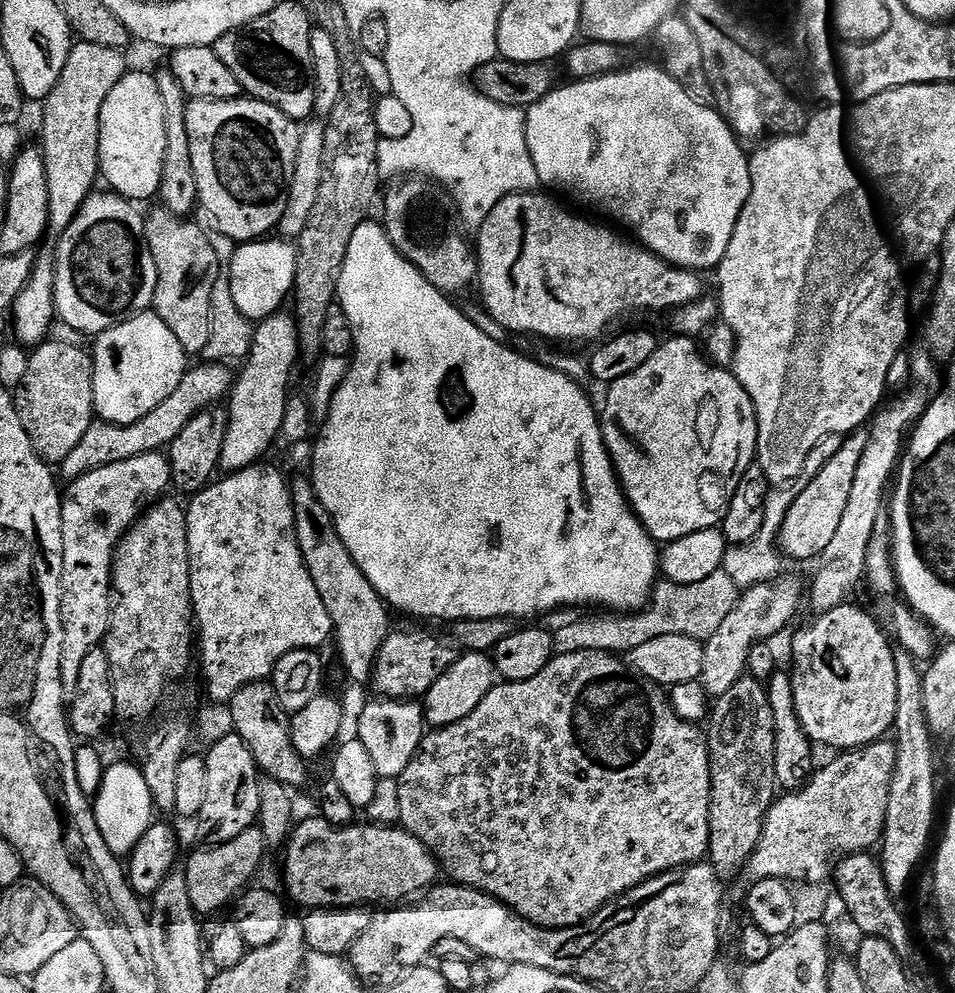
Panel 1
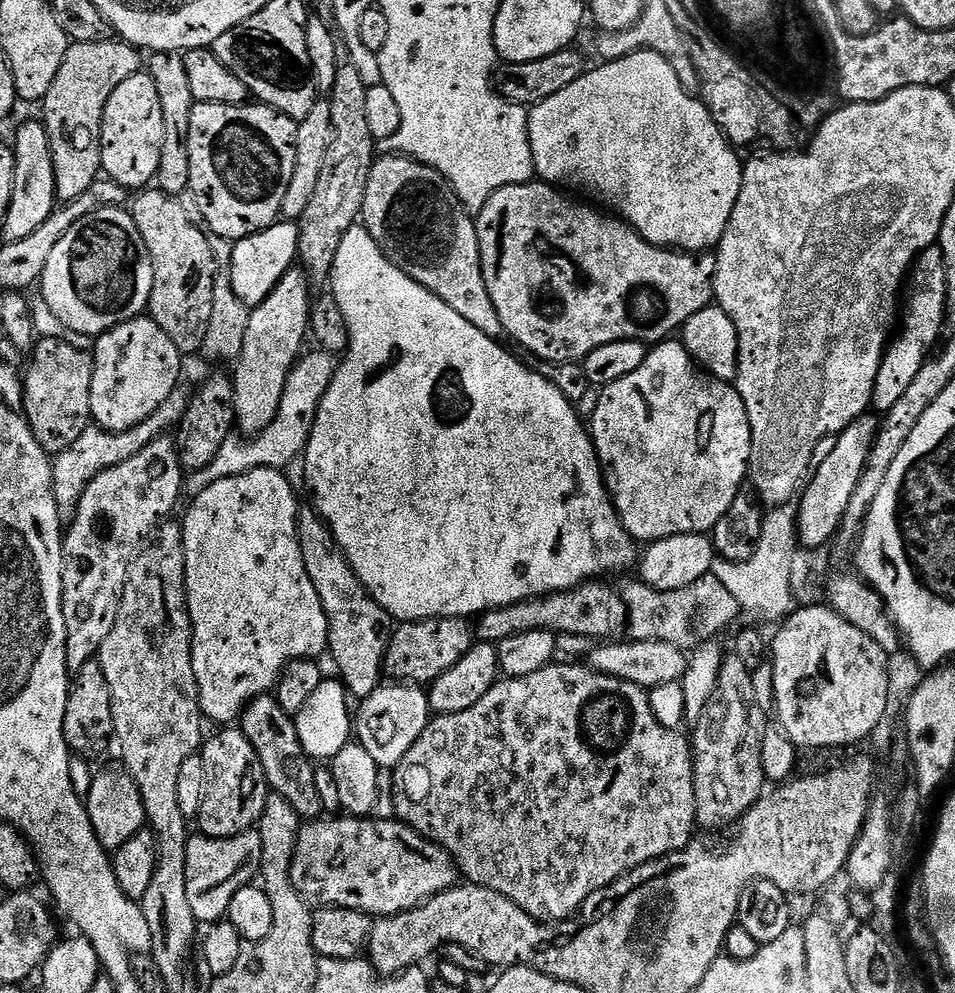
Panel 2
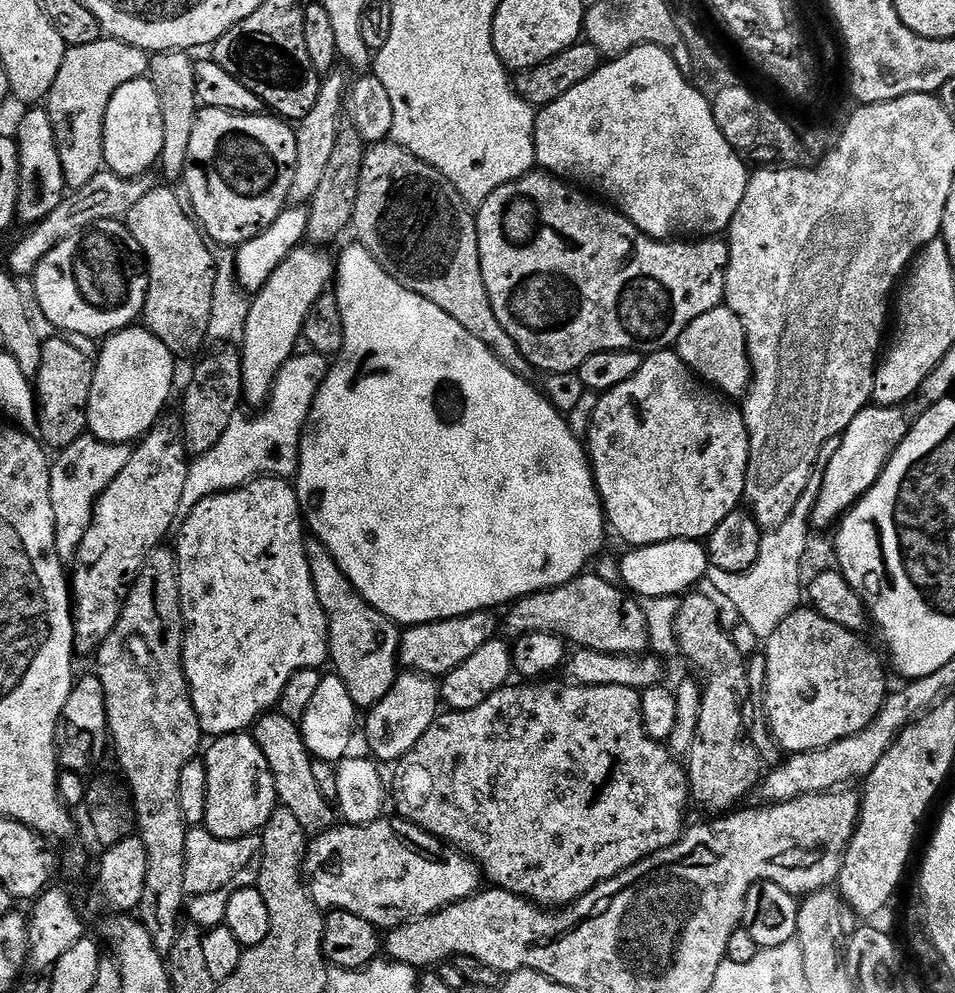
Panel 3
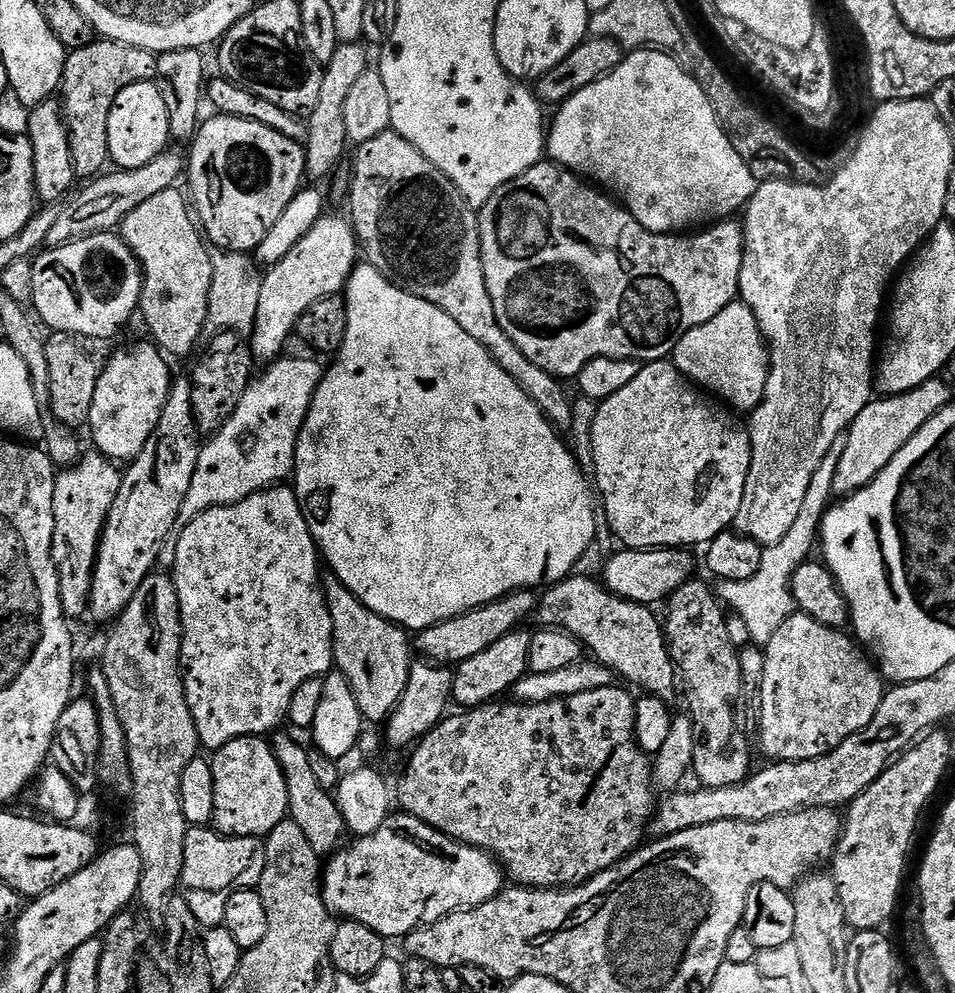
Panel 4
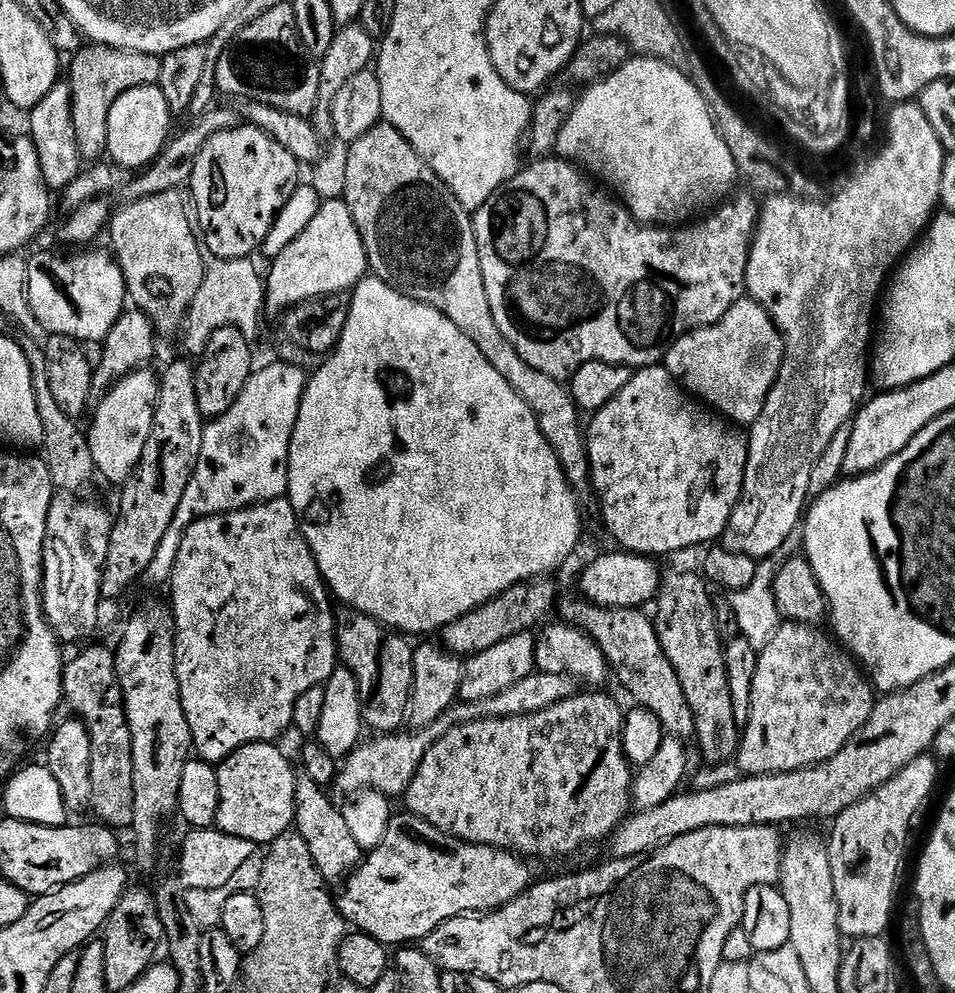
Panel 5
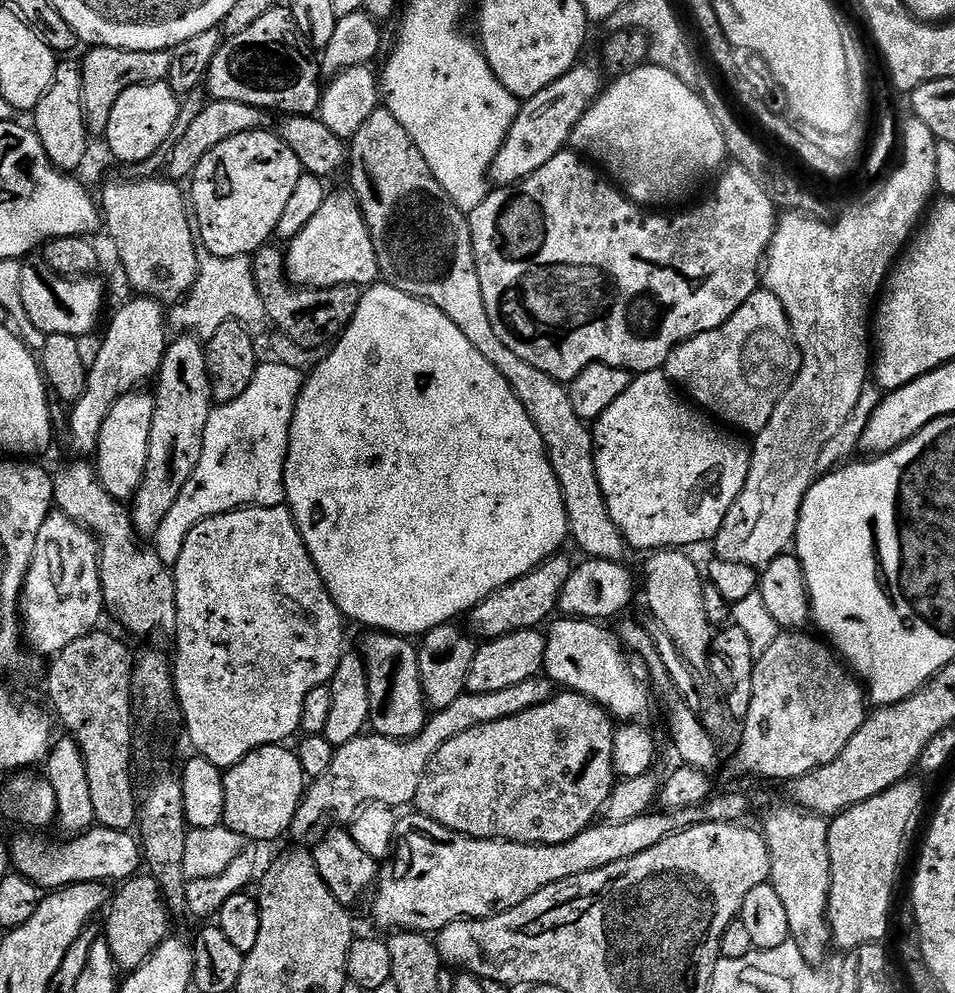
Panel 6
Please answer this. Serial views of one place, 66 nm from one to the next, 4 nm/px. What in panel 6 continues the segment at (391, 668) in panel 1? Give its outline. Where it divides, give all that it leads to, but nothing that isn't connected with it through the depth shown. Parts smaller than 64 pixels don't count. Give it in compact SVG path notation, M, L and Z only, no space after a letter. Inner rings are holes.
M557 554L551 556L545 564L539 564L530 574L502 586L493 596L486 597L480 605L472 609L471 631L477 637L480 635L481 641L487 642L502 638L506 634L539 629L545 622L551 621L559 609L562 586L566 586L566 578L570 578L573 567L573 561L568 561L564 554Z

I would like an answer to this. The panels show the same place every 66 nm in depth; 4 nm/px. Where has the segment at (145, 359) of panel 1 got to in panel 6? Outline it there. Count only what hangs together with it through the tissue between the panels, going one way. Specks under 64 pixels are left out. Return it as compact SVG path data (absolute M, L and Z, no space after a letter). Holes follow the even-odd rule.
M148 390L127 392L125 396L118 398L118 402L114 402L110 414L106 414L106 420L102 422L102 430L98 434L98 442L96 443L94 453L96 476L102 482L106 494L110 494L115 500L121 502L131 501L132 497L135 496L146 470L146 454L150 446L150 426L154 422L156 397L151 391L144 391Z

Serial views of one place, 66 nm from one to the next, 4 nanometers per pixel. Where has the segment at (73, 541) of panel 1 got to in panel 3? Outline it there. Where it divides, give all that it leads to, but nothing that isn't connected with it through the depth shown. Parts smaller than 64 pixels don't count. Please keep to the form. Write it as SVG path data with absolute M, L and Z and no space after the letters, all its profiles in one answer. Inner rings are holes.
M164 418L156 427L135 445L130 462L110 486L97 498L90 526L86 530L86 538L82 538L82 546L78 550L74 567L70 572L70 595L72 598L72 621L76 635L75 651L91 657L100 651L106 638L114 630L118 618L124 609L124 599L130 594L132 584L138 578L148 555L165 543L164 535L177 527L175 514L185 489L190 457L184 445L184 434L179 419Z

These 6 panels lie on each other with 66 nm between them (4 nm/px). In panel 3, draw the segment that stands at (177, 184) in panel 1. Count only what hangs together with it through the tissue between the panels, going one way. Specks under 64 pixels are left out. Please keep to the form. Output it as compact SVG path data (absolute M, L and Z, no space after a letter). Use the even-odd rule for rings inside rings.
M175 48L165 52L151 53L146 79L158 90L158 106L162 106L162 154L158 161L158 172L168 180L183 181L190 137L194 134L194 122L198 105L194 90L196 60L187 51Z

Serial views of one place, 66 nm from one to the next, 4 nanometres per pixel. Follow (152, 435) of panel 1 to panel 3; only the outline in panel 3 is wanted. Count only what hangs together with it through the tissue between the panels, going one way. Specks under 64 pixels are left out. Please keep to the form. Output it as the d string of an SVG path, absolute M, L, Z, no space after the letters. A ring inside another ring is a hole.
M85 434L77 438L69 448L63 449L60 456L50 464L50 506L54 510L54 526L56 527L56 553L61 561L75 561L78 550L82 546L82 538L86 538L86 530L92 521L94 505L97 498L126 470L134 448L130 444L107 444L98 437Z

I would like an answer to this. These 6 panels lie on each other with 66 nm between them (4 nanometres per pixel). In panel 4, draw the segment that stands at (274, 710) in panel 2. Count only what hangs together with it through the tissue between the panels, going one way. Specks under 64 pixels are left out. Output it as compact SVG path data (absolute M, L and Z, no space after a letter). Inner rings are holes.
M273 735L270 743L286 782L288 816L302 829L302 834L306 834L306 839L310 841L310 846L314 846L317 856L327 858L346 840L342 810L338 810L335 795L322 790L322 785L319 784L318 778L310 767L309 749L303 748L292 736L280 735Z

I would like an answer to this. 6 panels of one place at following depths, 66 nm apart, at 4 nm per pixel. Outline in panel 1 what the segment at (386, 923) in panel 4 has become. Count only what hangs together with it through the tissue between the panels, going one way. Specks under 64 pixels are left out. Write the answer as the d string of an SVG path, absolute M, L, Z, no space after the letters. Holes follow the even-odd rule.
M323 818L315 819L301 824L299 821L283 849L282 884L285 889L288 887L287 899L301 904L304 910L373 906L383 900L404 902L437 883L436 859L414 834L403 828L379 828L361 822L336 828Z

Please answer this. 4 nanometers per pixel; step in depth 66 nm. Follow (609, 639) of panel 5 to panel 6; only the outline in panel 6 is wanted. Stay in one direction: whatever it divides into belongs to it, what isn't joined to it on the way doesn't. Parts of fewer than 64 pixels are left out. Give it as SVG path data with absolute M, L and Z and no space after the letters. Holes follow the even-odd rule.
M628 620L624 625L621 626L620 636L618 632L618 640L619 643L623 645L623 647L627 649L629 653L631 653L630 651L637 652L637 654L640 655L642 659L644 659L644 664L646 667L648 667L649 674L652 675L653 685L651 684L651 687L654 689L654 692L654 687L656 687L656 692L658 695L660 695L661 702L664 703L664 712L666 715L668 715L668 728L670 731L672 731L672 744L674 747L676 747L677 754L680 755L679 763L689 768L694 768L697 772L707 772L709 774L715 773L715 768L720 764L719 758L716 757L716 744L714 741L712 741L712 736L710 733L708 733L707 726L704 725L698 717L696 717L695 710L692 709L690 705L688 705L691 703L689 703L685 697L681 696L680 692L672 684L670 674L666 670L666 666L662 666L662 658L658 654L656 647L654 647L652 644L652 638L649 629L647 627L644 629L642 625L635 624L634 621Z

